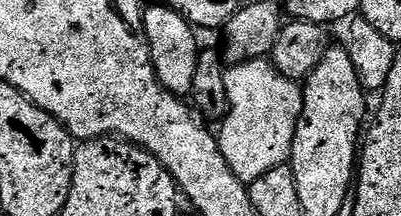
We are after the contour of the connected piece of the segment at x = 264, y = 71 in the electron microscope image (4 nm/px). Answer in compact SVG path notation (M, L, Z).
M265 58L226 67L225 78L229 113L219 124L217 145L231 166L231 174L248 186L255 178L263 178L267 170L290 163L305 94L298 81L287 78Z

